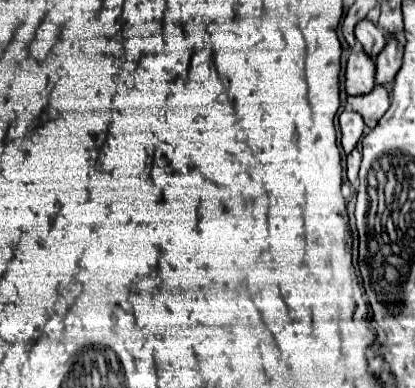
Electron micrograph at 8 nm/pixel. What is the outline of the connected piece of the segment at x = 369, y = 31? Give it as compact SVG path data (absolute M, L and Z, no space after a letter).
M363 18L355 26L355 38L371 58L375 58L381 52L381 46L385 44L385 32L377 28L369 18Z

